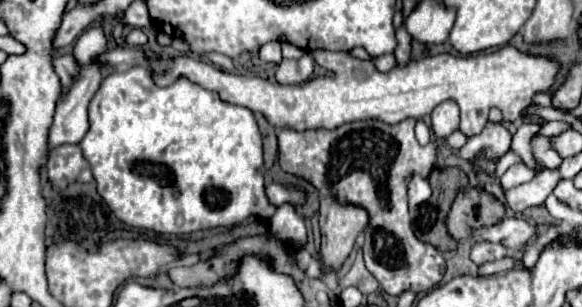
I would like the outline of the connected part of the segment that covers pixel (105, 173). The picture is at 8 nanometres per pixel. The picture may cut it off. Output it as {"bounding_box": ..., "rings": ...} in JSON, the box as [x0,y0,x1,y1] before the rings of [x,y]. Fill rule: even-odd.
{"bounding_box":[80,66,274,234],"rings":[[[132,66],[102,80],[88,114],[90,128],[80,148],[90,162],[98,194],[124,224],[156,234],[190,234],[234,226],[248,216],[272,218],[274,206],[264,194],[262,138],[248,108],[222,102],[216,92],[204,90],[186,78],[160,88],[154,84],[148,68]]]}

